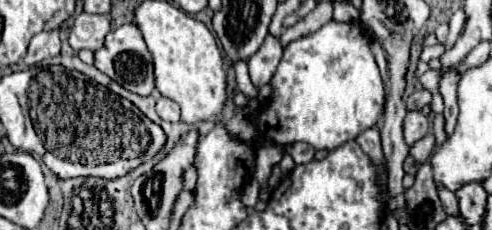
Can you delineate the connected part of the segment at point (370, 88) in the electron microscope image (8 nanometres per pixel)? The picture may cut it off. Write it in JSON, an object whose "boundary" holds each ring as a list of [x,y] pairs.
{"boundary":[[[331,20],[321,30],[291,42],[271,84],[271,102],[255,122],[259,138],[269,138],[281,146],[307,142],[315,150],[331,152],[373,128],[385,104],[379,66],[369,48],[369,38],[357,22],[339,24]]]}

